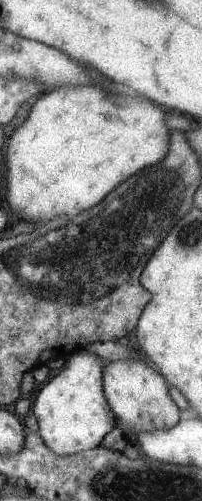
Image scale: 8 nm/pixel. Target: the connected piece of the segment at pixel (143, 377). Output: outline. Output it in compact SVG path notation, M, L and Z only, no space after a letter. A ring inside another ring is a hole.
M118 360L106 362L102 370L102 391L118 420L120 428L129 434L155 429L168 429L179 420L179 409L171 401L166 380L151 364L141 360Z

